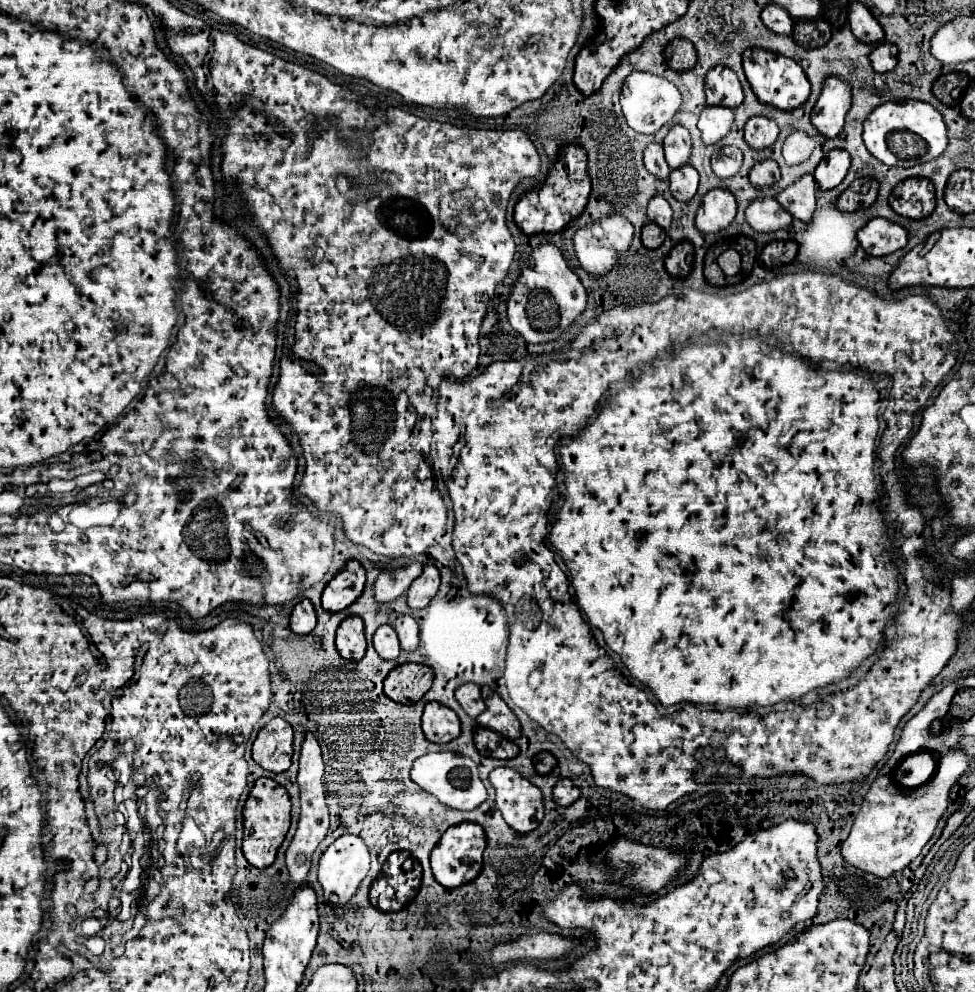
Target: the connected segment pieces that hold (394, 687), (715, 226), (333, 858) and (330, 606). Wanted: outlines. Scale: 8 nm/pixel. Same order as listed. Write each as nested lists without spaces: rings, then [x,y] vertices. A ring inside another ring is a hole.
[[[402,664],[384,680],[384,694],[400,704],[416,704],[432,686],[434,674],[428,666]]]
[[[710,190],[696,214],[696,228],[702,234],[712,234],[728,228],[736,214],[736,200],[728,190]]]
[[[344,834],[334,844],[330,844],[324,854],[320,856],[320,868],[318,868],[318,880],[324,888],[326,902],[332,906],[344,906],[358,890],[360,882],[366,878],[370,870],[370,854],[362,838]]]
[[[350,560],[342,568],[342,572],[338,572],[324,588],[322,608],[326,608],[328,612],[346,610],[346,606],[354,604],[362,596],[364,582],[366,582],[364,568],[360,566],[360,562]]]

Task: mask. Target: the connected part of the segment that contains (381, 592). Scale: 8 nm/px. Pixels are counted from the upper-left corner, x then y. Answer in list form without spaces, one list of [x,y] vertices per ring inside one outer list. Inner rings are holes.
[[[412,562],[406,568],[400,568],[396,572],[382,572],[376,578],[374,584],[374,594],[376,602],[394,602],[396,598],[404,596],[410,588],[410,584],[422,574],[422,564]]]

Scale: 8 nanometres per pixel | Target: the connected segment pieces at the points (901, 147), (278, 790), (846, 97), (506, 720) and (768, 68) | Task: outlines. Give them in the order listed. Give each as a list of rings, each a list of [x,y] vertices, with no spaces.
[[[886,102],[866,118],[864,144],[880,162],[898,168],[910,168],[938,158],[938,154],[942,154],[948,146],[948,130],[942,114],[938,114],[938,110],[926,102]]]
[[[258,778],[244,806],[244,856],[256,868],[272,866],[282,840],[290,828],[290,796],[284,786],[270,778]]]
[[[828,78],[812,110],[814,128],[826,138],[838,138],[842,134],[844,116],[850,110],[850,86],[838,78]]]
[[[482,686],[482,698],[484,698],[486,710],[476,718],[476,722],[482,724],[484,728],[496,730],[504,738],[510,738],[510,740],[520,738],[520,722],[516,714],[506,706],[506,702],[490,686]]]
[[[746,50],[742,54],[744,58],[744,74],[756,94],[756,98],[766,104],[766,106],[774,106],[778,110],[796,110],[798,106],[802,106],[802,102],[806,102],[806,98],[810,98],[810,82],[804,74],[804,70],[790,58],[768,52],[768,50]]]

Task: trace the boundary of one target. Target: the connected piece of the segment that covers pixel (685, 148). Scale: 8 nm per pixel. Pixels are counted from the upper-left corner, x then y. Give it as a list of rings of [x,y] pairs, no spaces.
[[[674,126],[664,138],[664,154],[668,166],[676,170],[690,164],[690,152],[692,152],[692,140],[688,130],[684,126]]]

